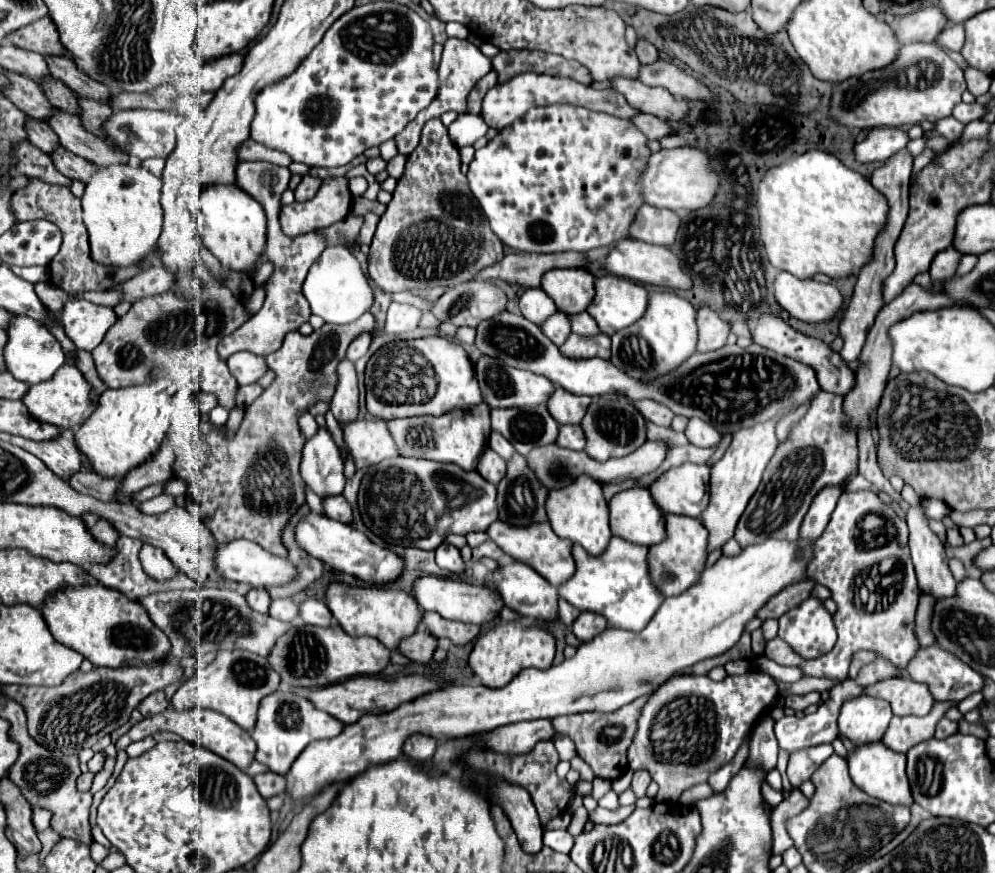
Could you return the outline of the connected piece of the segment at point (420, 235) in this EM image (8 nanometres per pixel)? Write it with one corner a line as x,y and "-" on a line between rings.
439,118
427,122
419,146
407,156
405,172
387,204
387,212
377,224
369,252
369,278
383,292
457,286
501,258
503,244
491,232
477,198
467,186
457,146

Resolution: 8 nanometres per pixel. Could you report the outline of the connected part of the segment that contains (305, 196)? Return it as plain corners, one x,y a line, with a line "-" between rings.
303,176
303,180
299,182
299,186
295,188
295,200
297,202
305,202
311,200
317,190
321,186
321,178
313,178
313,176

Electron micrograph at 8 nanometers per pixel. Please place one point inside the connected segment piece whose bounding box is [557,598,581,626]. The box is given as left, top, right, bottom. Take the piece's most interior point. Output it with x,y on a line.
567,614

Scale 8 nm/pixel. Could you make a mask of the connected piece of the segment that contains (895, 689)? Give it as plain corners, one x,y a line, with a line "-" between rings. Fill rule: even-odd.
909,676
875,682
873,686
865,688
865,694
887,700
895,716
905,716
905,714
925,716
935,702
929,688
921,682
911,680

